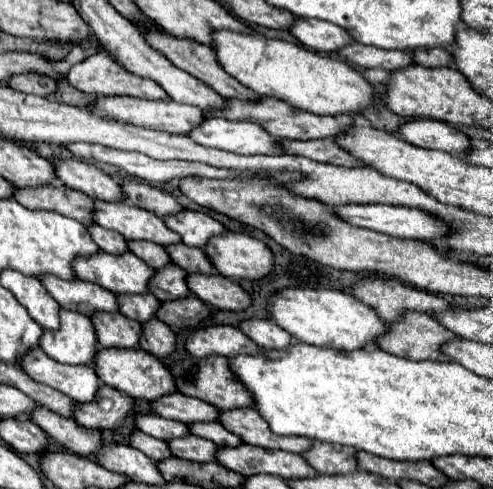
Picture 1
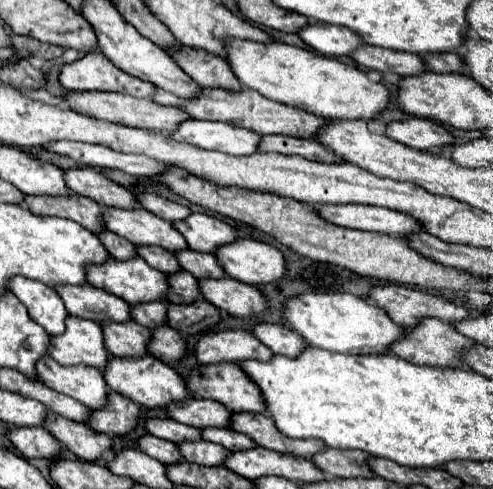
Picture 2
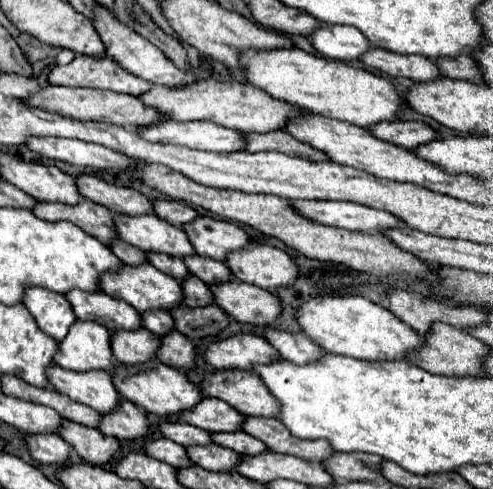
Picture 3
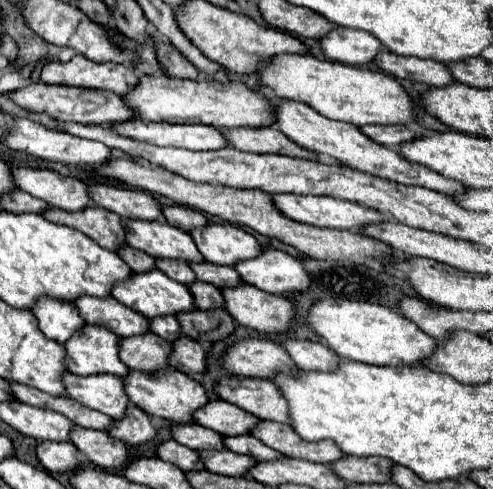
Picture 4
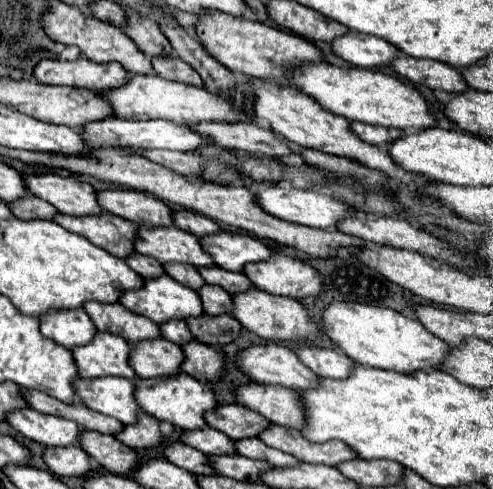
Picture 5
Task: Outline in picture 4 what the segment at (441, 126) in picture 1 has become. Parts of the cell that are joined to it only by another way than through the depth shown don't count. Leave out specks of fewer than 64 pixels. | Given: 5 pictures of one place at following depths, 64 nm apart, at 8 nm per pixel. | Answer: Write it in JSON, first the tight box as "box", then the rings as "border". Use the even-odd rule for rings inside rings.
{"box":[360,126,416,148],"border":[[[362,126],[360,130],[364,130],[370,140],[380,142],[380,144],[390,146],[390,148],[392,146],[398,148],[400,144],[416,138],[414,132],[410,128],[406,128],[406,126]]]}

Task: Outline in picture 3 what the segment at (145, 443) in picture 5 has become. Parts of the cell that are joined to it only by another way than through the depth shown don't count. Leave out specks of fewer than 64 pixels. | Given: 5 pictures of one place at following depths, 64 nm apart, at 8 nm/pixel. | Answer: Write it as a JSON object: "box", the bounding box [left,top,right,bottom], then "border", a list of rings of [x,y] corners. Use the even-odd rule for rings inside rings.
{"box":[98,400,148,440],"border":[[[124,400],[114,412],[104,414],[98,430],[118,440],[136,440],[148,434],[148,418],[136,404]]]}

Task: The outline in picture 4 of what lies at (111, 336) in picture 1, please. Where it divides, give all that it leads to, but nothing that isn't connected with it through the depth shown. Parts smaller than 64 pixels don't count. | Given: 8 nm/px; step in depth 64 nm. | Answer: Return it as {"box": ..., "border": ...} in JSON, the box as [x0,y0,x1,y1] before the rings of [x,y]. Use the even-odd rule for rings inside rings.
{"box":[120,334,172,372],"border":[[[156,334],[146,336],[130,336],[120,342],[120,360],[138,372],[158,372],[170,368],[168,360],[172,356],[172,344]]]}

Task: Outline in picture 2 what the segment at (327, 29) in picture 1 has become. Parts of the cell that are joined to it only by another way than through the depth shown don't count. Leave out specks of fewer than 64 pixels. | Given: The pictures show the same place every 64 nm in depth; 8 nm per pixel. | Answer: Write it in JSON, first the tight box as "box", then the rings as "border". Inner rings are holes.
{"box":[298,22,362,56],"border":[[[312,22],[298,34],[310,48],[324,56],[350,56],[356,48],[362,46],[360,36],[356,36],[356,32],[350,28],[324,22]]]}

